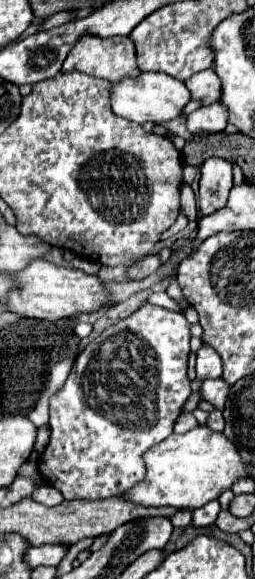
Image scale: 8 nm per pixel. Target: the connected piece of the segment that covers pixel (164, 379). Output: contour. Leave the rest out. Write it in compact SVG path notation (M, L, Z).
M144 304L140 306L132 316L128 316L126 320L120 320L118 324L106 328L98 338L94 338L78 356L78 362L74 364L74 370L70 372L70 378L66 380L66 386L56 394L56 398L52 398L50 402L50 442L44 450L44 454L38 460L38 468L44 476L44 480L54 486L56 490L62 492L64 500L100 500L100 498L112 498L112 496L120 496L122 490L128 490L130 486L134 486L134 482L142 480L142 474L146 472L146 468L142 466L142 454L162 442L164 438L168 438L172 434L174 422L180 414L182 404L188 400L190 396L190 380L186 376L188 370L188 354L190 354L190 322L186 320L184 312L174 312L174 310L166 310L162 306L152 306L152 304Z

